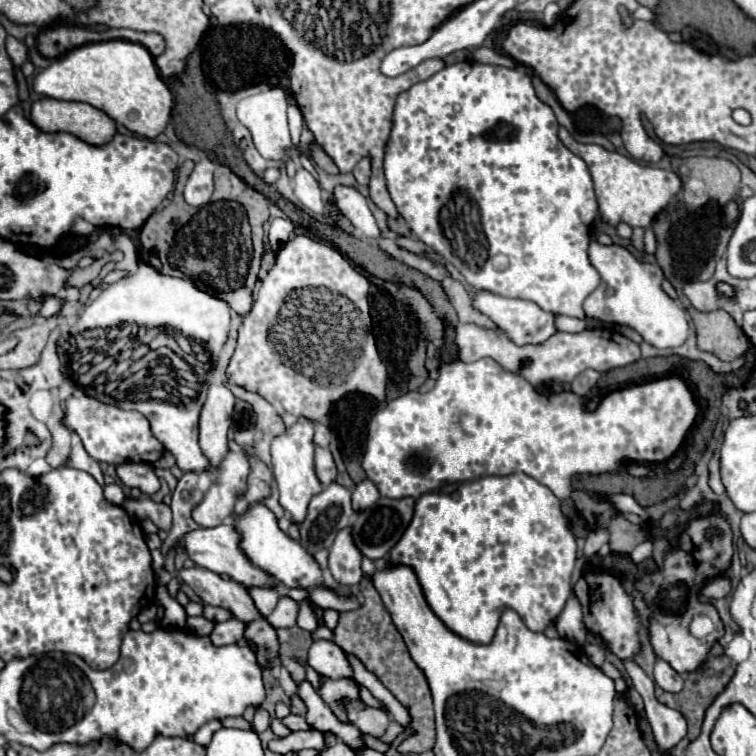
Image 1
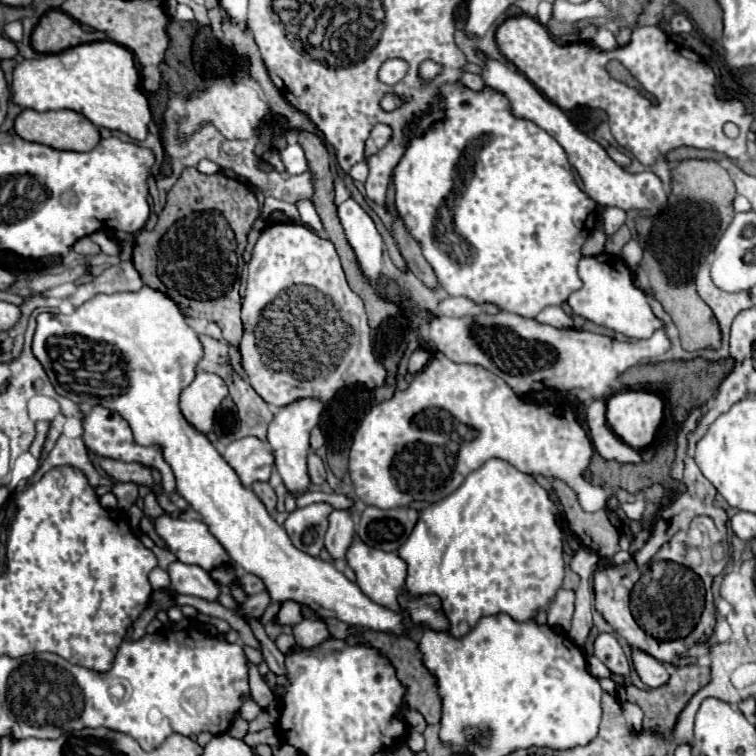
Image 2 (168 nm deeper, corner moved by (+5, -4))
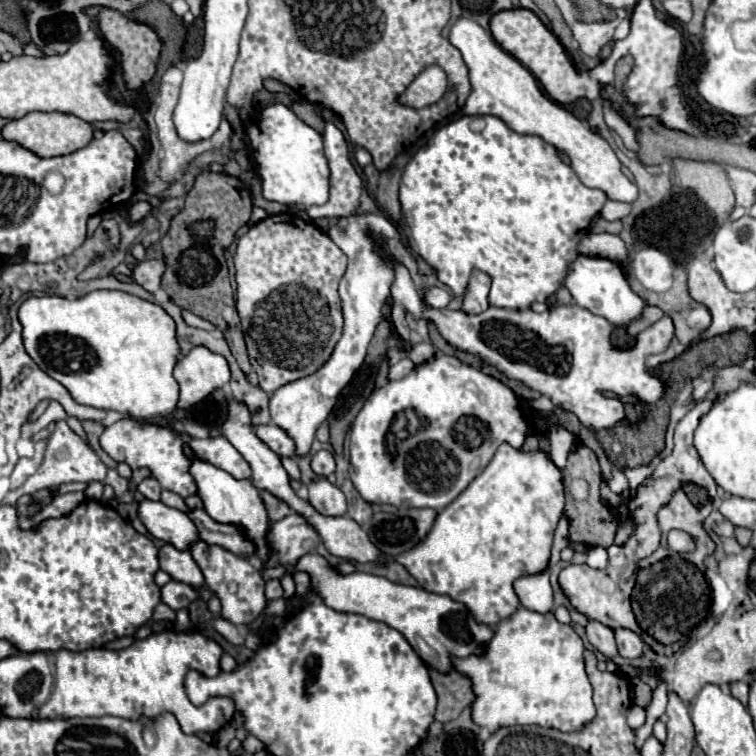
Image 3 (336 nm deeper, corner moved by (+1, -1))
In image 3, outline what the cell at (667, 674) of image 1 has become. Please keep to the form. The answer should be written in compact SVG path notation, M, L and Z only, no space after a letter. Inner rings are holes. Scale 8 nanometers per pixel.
M615 628L613 632L617 638L617 650L623 658L639 658L641 656L643 640L639 638L639 634L635 634L633 630L627 630L627 628Z

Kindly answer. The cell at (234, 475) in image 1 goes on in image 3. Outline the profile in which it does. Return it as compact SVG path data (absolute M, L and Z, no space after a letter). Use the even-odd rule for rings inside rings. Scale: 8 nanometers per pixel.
M265 424L265 426L257 426L255 432L275 454L279 454L279 456L295 456L293 438L289 438L289 434L285 434L285 430L281 430L279 426Z

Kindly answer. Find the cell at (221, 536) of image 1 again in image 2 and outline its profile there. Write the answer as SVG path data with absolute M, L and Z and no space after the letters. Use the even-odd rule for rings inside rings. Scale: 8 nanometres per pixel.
M165 513L155 519L155 531L181 563L199 565L209 571L217 561L229 561L227 551L209 533L205 521L185 521Z

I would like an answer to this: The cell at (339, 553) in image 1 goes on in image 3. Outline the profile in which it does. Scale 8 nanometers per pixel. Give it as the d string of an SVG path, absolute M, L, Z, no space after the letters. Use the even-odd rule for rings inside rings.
M317 478L307 484L311 506L325 516L343 516L347 512L345 494L327 478Z

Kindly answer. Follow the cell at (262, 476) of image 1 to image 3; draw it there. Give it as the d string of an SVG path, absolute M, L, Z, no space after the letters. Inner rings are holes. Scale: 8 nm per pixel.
M261 492L261 500L263 500L263 504L265 504L265 510L267 510L267 514L269 514L269 520L281 520L281 518L285 518L289 512L291 512L291 508L285 504L285 502L281 502L279 498L275 498L273 494L269 494L269 492Z

